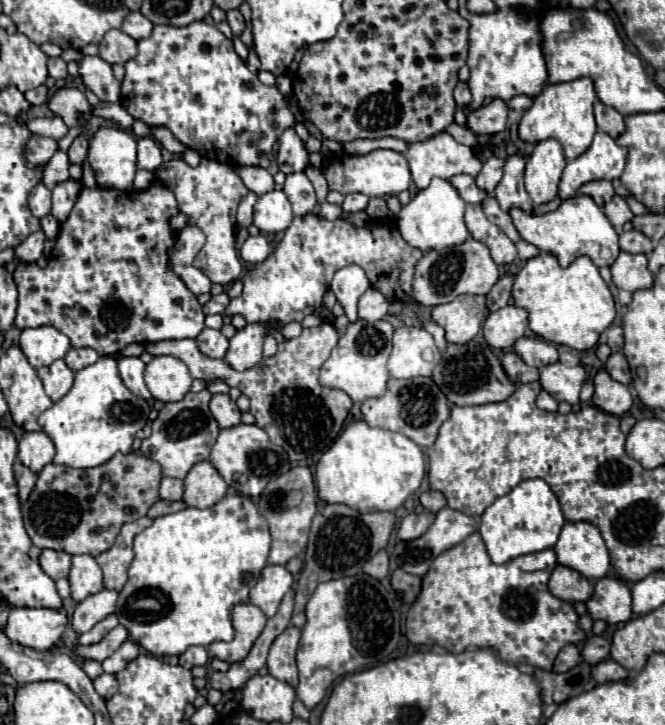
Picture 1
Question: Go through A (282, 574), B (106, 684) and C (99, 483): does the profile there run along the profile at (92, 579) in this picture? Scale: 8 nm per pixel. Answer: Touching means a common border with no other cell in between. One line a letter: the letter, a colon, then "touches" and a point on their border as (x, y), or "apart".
A: apart
B: apart
C: touches (84, 553)

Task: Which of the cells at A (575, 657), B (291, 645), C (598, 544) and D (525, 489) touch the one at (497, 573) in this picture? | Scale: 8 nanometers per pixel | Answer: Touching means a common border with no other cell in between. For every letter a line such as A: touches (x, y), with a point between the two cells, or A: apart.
A: touches (561, 649)
B: apart
C: touches (556, 556)
D: touches (510, 559)

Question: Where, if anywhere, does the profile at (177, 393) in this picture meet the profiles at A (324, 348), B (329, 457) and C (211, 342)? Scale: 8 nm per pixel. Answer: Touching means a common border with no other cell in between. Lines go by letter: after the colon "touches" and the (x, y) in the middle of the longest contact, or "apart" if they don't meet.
A: touches (179, 359)
B: apart
C: apart

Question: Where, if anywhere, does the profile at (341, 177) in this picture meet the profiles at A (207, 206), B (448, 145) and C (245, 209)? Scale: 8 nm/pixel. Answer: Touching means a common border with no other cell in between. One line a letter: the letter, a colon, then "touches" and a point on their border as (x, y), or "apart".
A: apart
B: touches (409, 168)
C: apart

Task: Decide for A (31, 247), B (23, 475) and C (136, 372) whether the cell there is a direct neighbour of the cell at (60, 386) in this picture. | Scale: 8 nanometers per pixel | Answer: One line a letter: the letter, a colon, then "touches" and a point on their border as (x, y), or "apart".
A: apart
B: apart
C: apart

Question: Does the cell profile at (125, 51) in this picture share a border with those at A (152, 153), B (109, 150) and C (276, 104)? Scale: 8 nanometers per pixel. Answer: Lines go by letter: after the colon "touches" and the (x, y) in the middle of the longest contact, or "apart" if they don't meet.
A: apart
B: apart
C: touches (135, 56)

